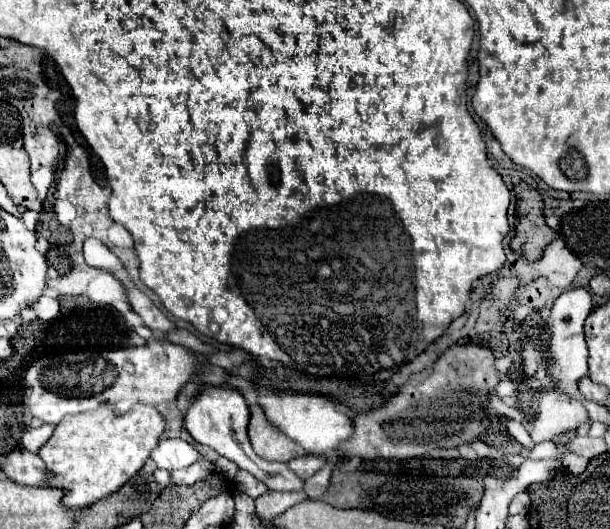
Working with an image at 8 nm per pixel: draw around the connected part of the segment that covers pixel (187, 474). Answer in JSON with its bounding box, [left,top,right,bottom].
[171,458,215,486]

